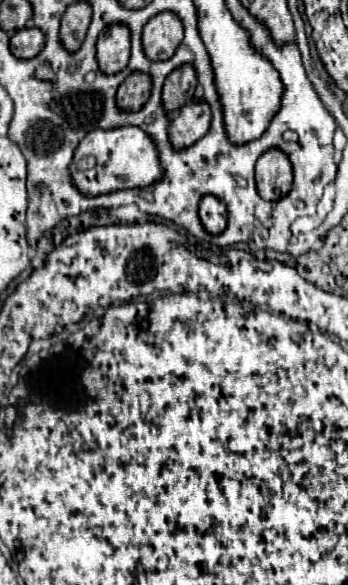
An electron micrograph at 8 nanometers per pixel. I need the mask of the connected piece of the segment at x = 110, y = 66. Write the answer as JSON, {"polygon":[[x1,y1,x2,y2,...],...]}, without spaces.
{"polygon":[[115,23,105,27,99,33,97,41,97,59,103,73,113,75,127,67,131,53,131,31,123,23]]}

